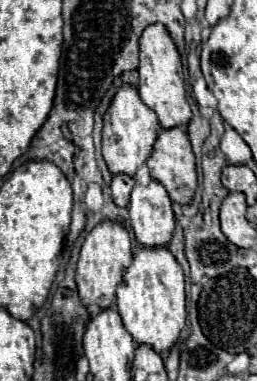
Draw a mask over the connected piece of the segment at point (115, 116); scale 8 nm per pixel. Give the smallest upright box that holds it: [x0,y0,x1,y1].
[103,85,161,177]

